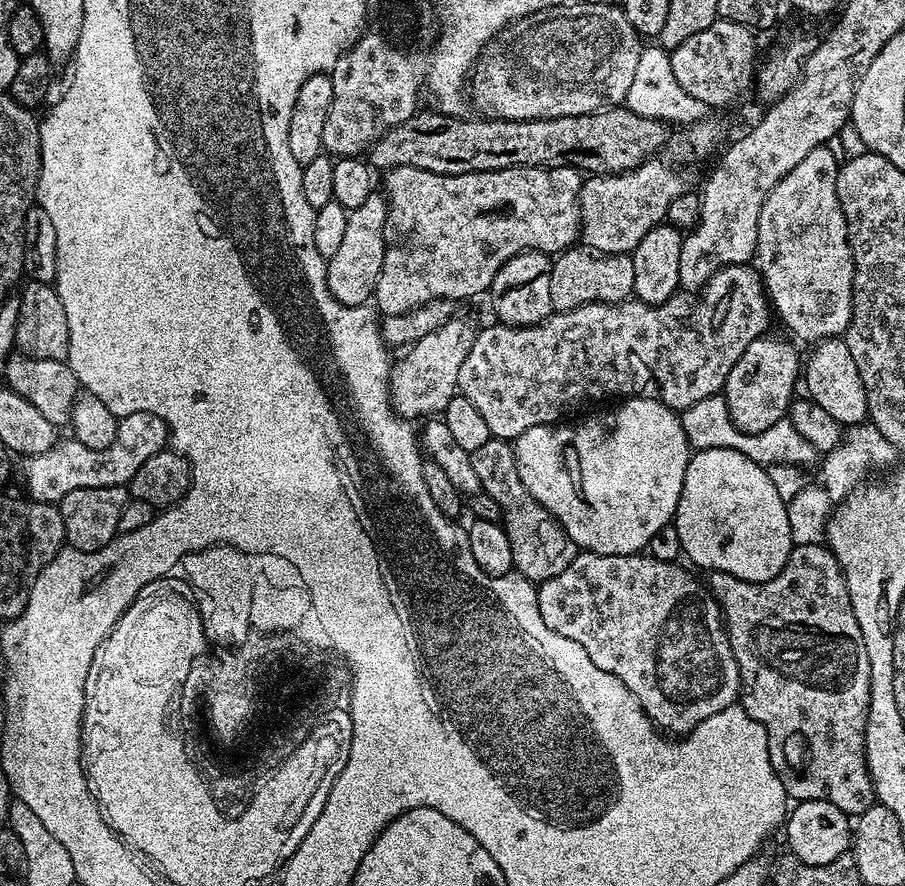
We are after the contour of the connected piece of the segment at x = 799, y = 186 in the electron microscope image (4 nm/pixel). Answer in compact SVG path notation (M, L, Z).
M821 146L810 150L790 174L783 176L768 192L758 218L758 242L756 243L755 263L771 307L780 315L780 320L793 332L797 341L831 340L843 337L852 317L852 282L854 268L850 254L850 242L846 230L846 218L838 202L836 174L838 159L831 147Z

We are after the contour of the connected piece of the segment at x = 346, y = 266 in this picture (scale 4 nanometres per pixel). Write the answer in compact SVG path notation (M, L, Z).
M373 190L370 198L362 202L362 206L349 211L343 241L338 251L326 262L328 266L326 282L330 294L334 294L334 298L338 298L338 302L346 306L368 304L373 299L378 274L382 270L387 213L387 200L379 191Z

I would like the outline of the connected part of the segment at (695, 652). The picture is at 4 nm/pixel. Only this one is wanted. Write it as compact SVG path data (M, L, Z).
M581 551L568 563L566 570L562 570L562 574L554 574L554 578L543 581L536 593L542 622L546 622L546 626L550 626L550 630L562 634L562 638L570 638L570 642L578 642L578 646L582 646L582 650L586 650L586 654L590 654L590 662L594 662L594 666L598 666L598 670L606 670L606 674L614 674L614 678L621 680L626 686L626 690L630 690L630 694L634 694L634 698L638 700L648 719L664 734L687 734L694 731L699 724L706 724L714 714L724 713L728 707L737 703L740 694L738 662L734 658L734 650L728 641L728 631L724 629L724 618L720 614L720 607L707 587L701 581L699 584L686 569L680 567L679 563L662 562L647 554L611 556L610 554Z

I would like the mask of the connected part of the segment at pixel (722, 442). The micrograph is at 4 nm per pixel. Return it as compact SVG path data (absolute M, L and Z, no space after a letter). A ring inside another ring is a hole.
M719 393L683 409L680 414L680 421L683 432L687 436L689 447L697 451L714 447L730 448L739 451L755 463L763 466L778 464L808 468L808 465L812 463L815 465L818 460L818 454L814 448L798 434L786 418L774 423L761 434L750 435L738 430L730 418L729 408L726 406L723 395Z

